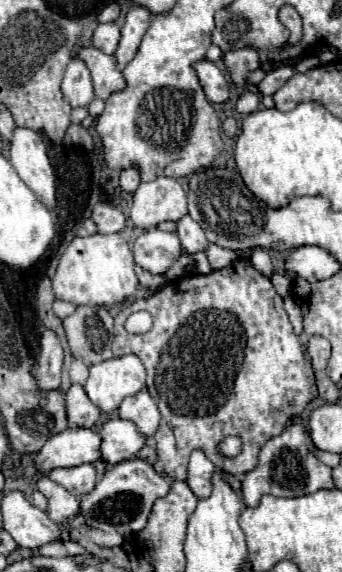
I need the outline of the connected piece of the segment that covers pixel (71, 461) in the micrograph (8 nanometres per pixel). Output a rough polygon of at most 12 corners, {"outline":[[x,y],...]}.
{"outline":[[92,428],[52,436],[34,458],[38,474],[100,458]]}

